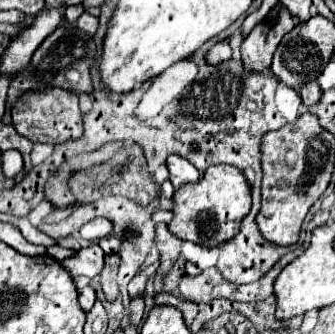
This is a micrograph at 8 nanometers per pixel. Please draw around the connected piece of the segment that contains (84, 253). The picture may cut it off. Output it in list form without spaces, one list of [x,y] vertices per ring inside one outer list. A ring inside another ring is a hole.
[[[90,245],[86,249],[80,249],[72,259],[64,259],[62,265],[72,277],[84,275],[92,279],[104,267],[104,251],[100,249],[100,245]]]

